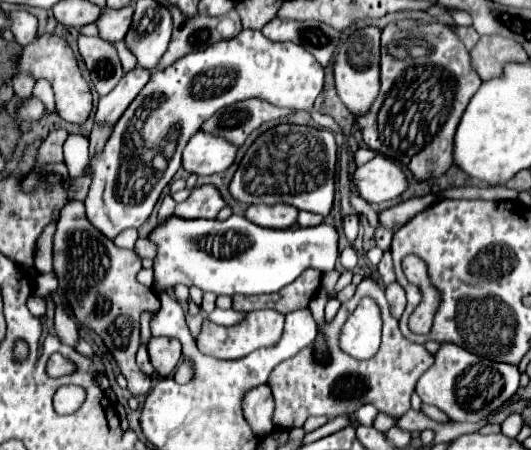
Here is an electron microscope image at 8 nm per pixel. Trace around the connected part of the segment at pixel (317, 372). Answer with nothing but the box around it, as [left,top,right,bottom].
[267,276,435,430]

